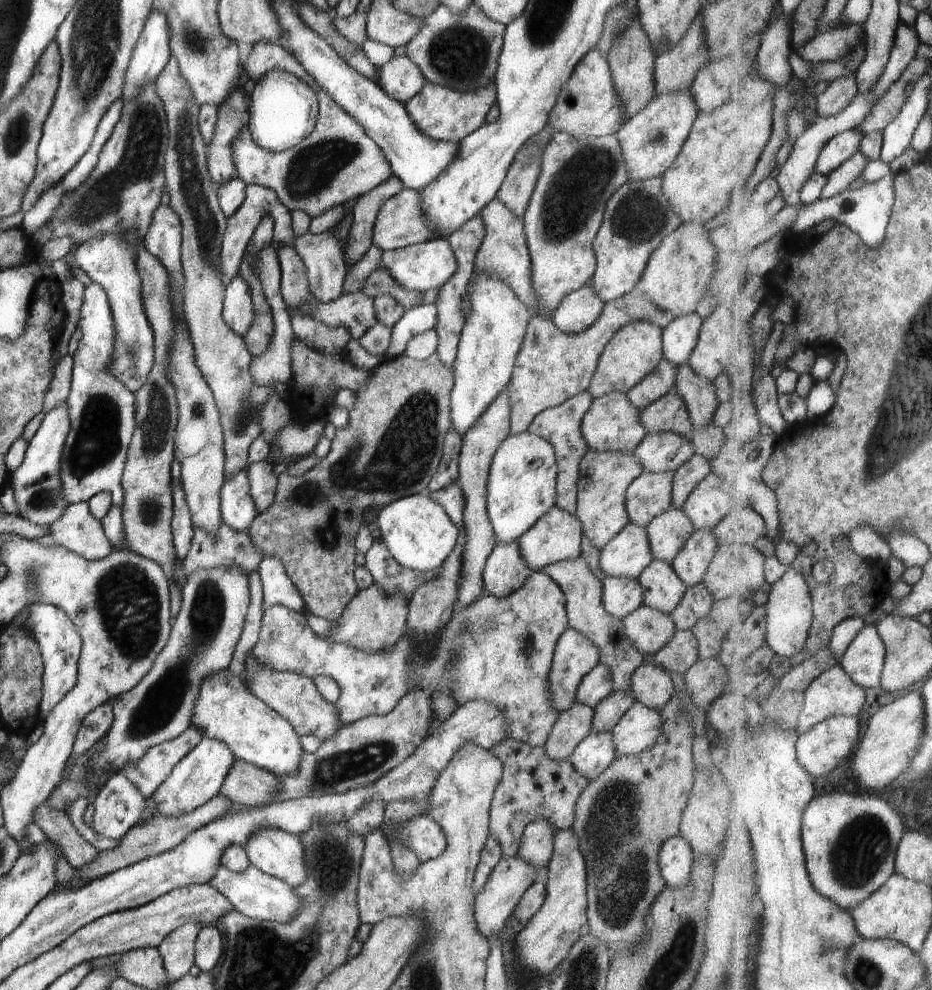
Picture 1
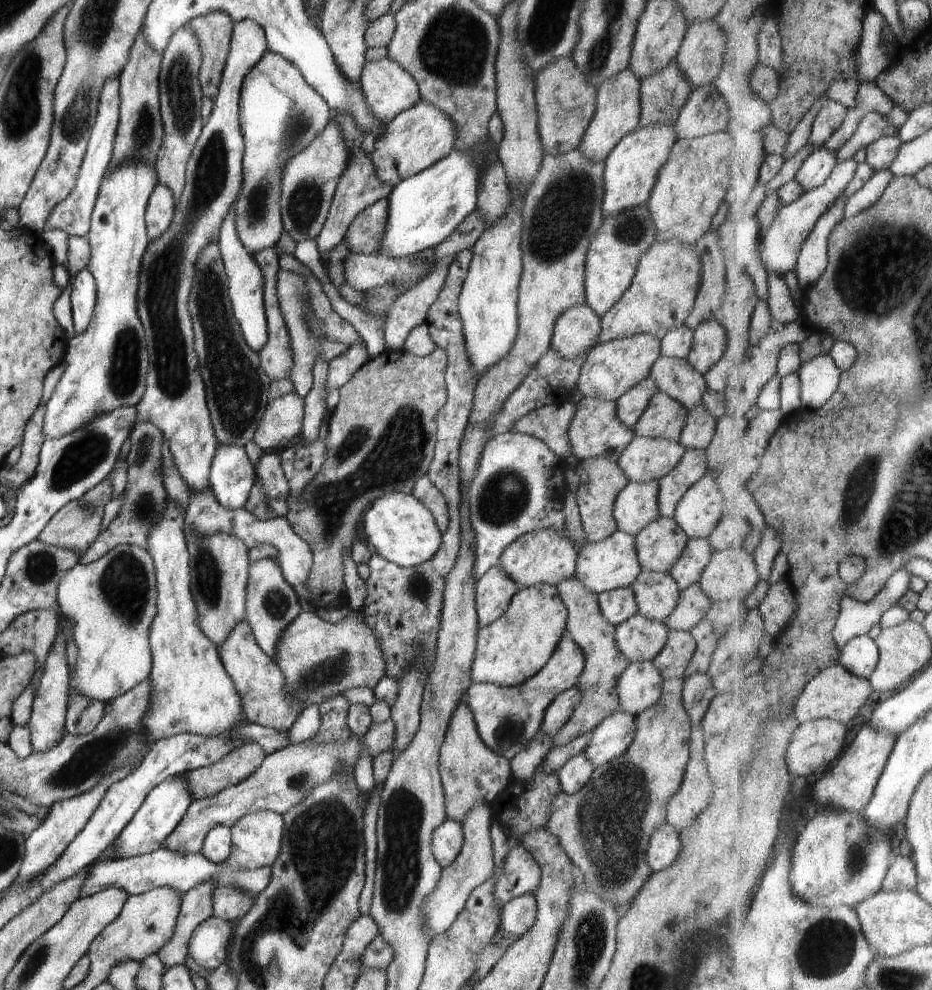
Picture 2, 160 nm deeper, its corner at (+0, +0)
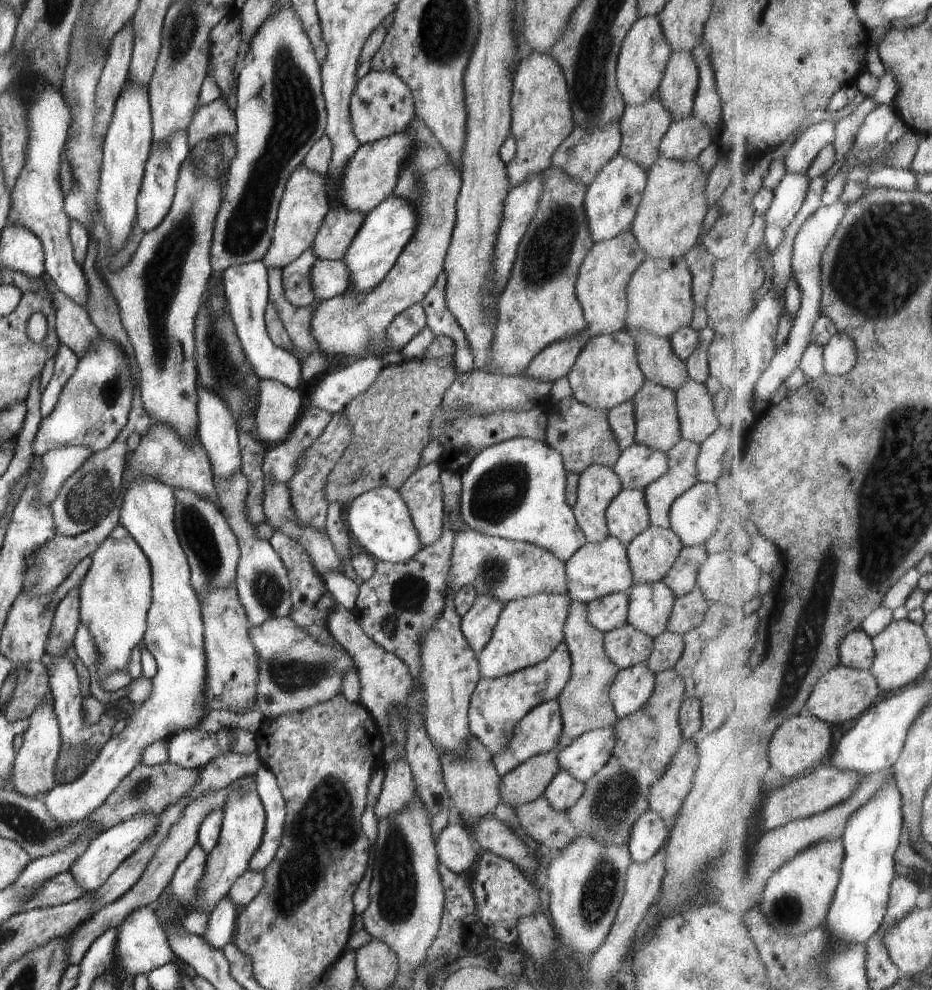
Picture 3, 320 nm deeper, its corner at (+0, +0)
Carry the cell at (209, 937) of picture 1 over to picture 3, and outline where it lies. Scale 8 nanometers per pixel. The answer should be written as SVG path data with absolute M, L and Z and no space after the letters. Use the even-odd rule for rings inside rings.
M228 894L222 897L210 912L208 930L202 936L205 942L215 949L223 949L232 942L235 936L238 911Z

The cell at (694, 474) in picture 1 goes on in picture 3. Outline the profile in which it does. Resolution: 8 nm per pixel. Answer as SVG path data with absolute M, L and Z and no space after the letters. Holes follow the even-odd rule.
M684 438L667 450L669 462L667 473L643 490L651 526L668 529L672 503L699 482L697 477L699 450L698 443Z

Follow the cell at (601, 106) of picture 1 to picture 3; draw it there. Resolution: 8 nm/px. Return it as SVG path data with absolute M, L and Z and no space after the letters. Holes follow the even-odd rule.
M534 51L517 64L512 77L511 111L511 135L514 137L517 153L515 159L506 165L509 190L525 181L529 174L542 173L550 168L552 153L576 127L564 75L550 54L545 55Z

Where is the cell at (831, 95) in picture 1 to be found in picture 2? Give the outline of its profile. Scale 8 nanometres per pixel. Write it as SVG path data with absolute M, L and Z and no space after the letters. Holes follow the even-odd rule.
M831 100L817 116L809 144L815 151L826 146L836 131L847 121L849 110L840 102Z

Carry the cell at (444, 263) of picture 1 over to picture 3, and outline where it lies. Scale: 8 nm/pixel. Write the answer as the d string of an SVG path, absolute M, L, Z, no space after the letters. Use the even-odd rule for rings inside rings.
M318 259L310 267L309 279L314 300L321 303L345 292L349 274L340 260Z

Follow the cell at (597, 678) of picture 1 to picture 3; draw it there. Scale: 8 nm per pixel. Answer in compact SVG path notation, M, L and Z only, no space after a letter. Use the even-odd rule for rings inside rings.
M556 699L548 701L532 709L515 726L514 734L511 734L507 747L493 754L492 760L499 775L506 774L524 761L533 756L538 756L554 750L559 743L562 732L561 711Z

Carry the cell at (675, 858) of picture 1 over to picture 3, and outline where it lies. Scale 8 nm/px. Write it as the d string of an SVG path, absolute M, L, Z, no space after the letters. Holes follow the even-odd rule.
M652 809L644 811L631 826L626 846L631 859L637 863L648 862L661 849L669 836L668 824Z

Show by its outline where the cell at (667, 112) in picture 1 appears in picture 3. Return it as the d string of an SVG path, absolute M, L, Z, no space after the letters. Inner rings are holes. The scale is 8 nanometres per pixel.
M616 155L587 186L583 200L587 229L594 244L616 238L631 230L643 190L647 185L647 172L625 156Z

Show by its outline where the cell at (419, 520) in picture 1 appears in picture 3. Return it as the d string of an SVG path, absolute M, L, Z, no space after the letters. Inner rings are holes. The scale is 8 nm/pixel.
M389 486L366 491L352 499L345 509L344 520L356 542L376 561L401 563L424 548L418 540L406 503L399 492Z

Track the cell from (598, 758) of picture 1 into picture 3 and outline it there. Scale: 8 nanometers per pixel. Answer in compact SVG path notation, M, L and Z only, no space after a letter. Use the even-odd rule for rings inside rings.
M558 771L548 786L545 786L542 796L550 803L554 810L565 813L578 802L585 786L566 771Z

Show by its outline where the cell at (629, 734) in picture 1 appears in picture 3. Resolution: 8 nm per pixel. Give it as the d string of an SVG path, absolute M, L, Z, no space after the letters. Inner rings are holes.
M615 728L581 734L557 752L558 771L566 771L585 783L609 762L615 742Z

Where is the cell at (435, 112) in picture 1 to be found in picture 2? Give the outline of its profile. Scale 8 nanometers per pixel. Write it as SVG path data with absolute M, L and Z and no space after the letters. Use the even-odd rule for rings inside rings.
M420 100L390 121L385 134L382 133L380 138L372 143L367 156L375 168L375 177L380 182L395 187L405 178L429 169L439 160L446 158L453 150L454 139L455 130L449 118L435 106Z

